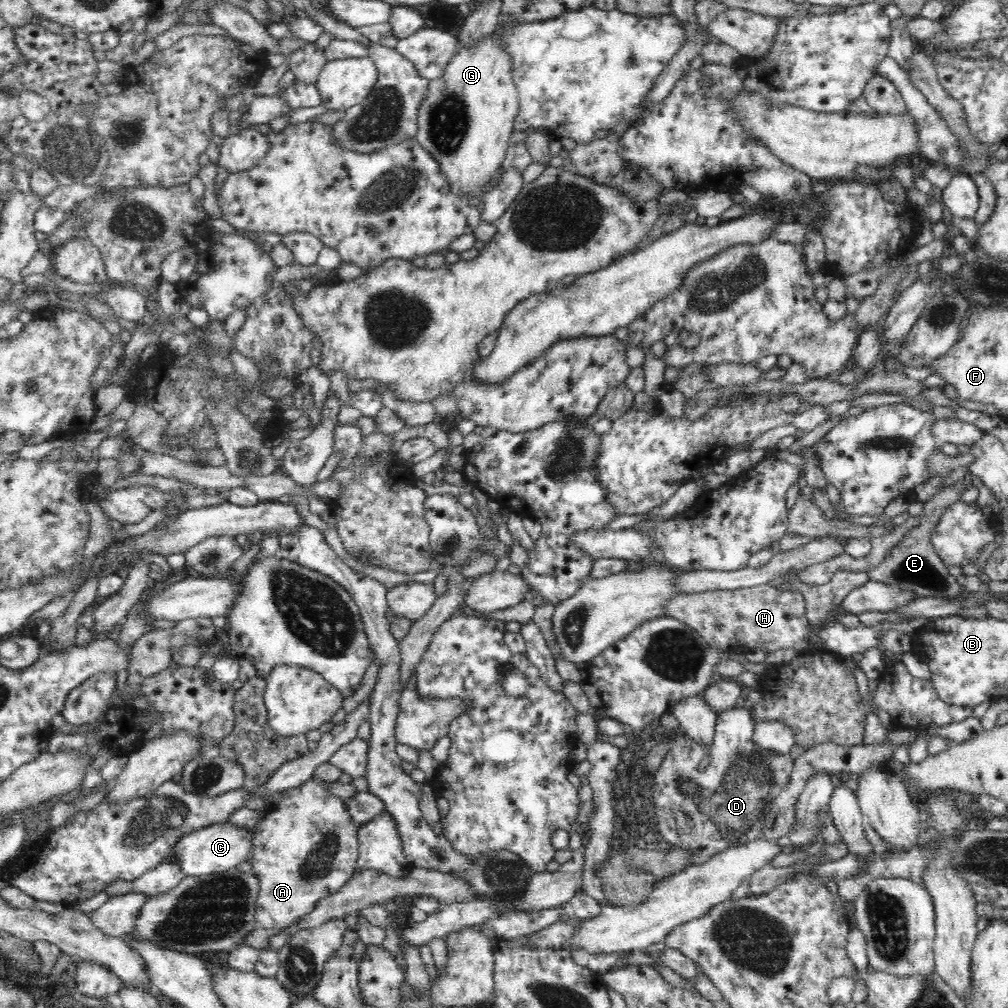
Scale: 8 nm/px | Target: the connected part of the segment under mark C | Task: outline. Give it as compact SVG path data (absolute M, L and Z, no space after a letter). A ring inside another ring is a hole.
M222 822L205 826L200 830L182 835L169 850L167 858L177 865L184 876L202 878L205 875L226 872L238 864L245 862L251 851L249 834L252 829L234 825L232 822Z

